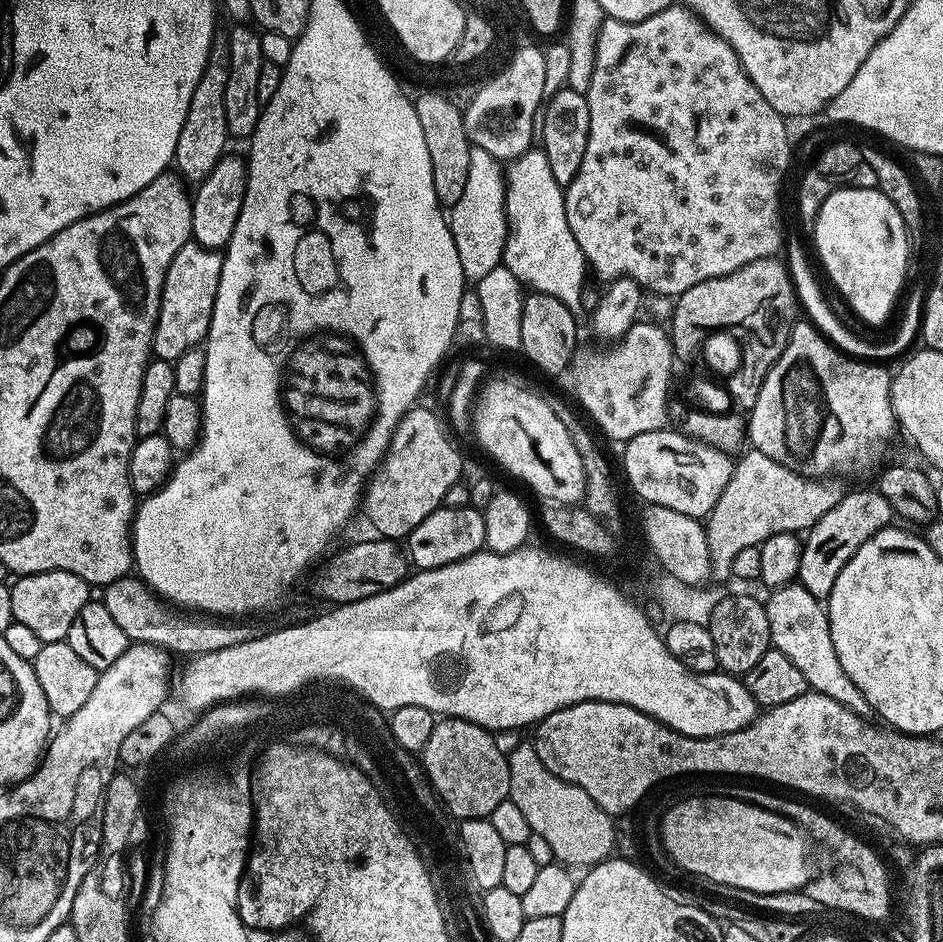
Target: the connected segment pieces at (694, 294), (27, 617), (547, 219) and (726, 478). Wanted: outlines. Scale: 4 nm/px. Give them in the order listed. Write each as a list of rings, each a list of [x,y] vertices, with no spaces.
[[[769,258],[759,260],[753,264],[747,264],[744,268],[734,270],[734,274],[726,274],[722,278],[710,278],[706,282],[698,282],[698,286],[690,286],[681,296],[675,297],[676,312],[681,316],[681,321],[702,320],[704,324],[721,324],[725,330],[734,326],[739,330],[748,320],[750,312],[758,308],[758,304],[770,300],[776,290],[782,288],[782,284],[792,282],[788,275],[787,267],[779,264],[779,259]]]
[[[50,570],[13,580],[16,581],[10,584],[10,602],[14,606],[15,623],[27,626],[31,632],[38,634],[41,644],[67,640],[70,626],[74,618],[78,618],[78,610],[88,604],[90,585],[78,578],[78,574],[70,574],[66,570]]]
[[[533,146],[524,152],[519,158],[511,161],[516,168],[516,188],[514,192],[505,192],[505,214],[508,222],[508,234],[505,238],[504,253],[503,253],[503,267],[510,270],[510,274],[514,274],[514,278],[518,278],[521,285],[525,289],[532,292],[541,292],[542,294],[550,294],[554,298],[558,298],[558,302],[562,302],[573,310],[580,308],[580,296],[583,294],[586,287],[586,281],[584,281],[584,268],[586,272],[586,261],[582,254],[582,246],[578,246],[578,241],[574,239],[574,233],[570,230],[570,222],[566,222],[566,206],[564,205],[564,188],[558,183],[554,182],[554,174],[550,170],[550,161],[546,159],[543,147]]]
[[[665,426],[658,430],[649,430],[646,434],[638,434],[630,438],[624,445],[624,476],[628,484],[644,499],[645,505],[657,504],[670,510],[678,510],[678,514],[686,514],[697,518],[707,517],[714,510],[718,498],[722,498],[722,490],[726,490],[726,482],[730,482],[734,460],[729,453],[718,450],[714,446],[695,440],[683,430],[671,432]]]

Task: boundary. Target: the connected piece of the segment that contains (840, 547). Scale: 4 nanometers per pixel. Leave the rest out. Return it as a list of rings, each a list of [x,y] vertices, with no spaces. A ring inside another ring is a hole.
[[[875,487],[860,488],[857,492],[845,491],[838,506],[834,506],[834,510],[826,510],[826,514],[822,514],[822,518],[818,518],[816,525],[803,537],[798,582],[818,601],[827,601],[830,590],[834,590],[834,582],[838,582],[838,574],[842,574],[842,566],[858,554],[858,546],[878,530],[889,527],[893,520],[890,502]]]

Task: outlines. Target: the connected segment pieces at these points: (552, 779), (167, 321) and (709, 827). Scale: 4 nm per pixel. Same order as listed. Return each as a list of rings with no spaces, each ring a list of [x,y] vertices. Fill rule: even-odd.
[[[535,743],[520,744],[507,753],[510,766],[510,799],[529,822],[531,835],[546,838],[553,857],[565,866],[587,870],[613,855],[616,825],[613,817],[586,790],[558,778],[538,758]]]
[[[190,242],[174,254],[174,262],[166,270],[164,289],[160,295],[158,322],[154,326],[152,356],[175,362],[186,350],[203,345],[208,339],[210,318],[214,314],[214,298],[218,294],[218,278],[222,278],[223,255],[215,248],[203,248]]]
[[[723,794],[723,796],[692,796],[689,800],[680,798],[664,813],[666,813],[664,820],[659,821],[660,840],[664,844],[667,857],[672,860],[677,869],[685,868],[686,871],[693,872],[694,875],[701,876],[704,880],[713,880],[714,883],[725,884],[728,888],[737,888],[740,892],[758,895],[778,895],[780,892],[795,892],[803,889],[808,881],[813,879],[814,871],[812,872],[811,866],[808,865],[808,848],[804,845],[804,840],[806,841],[805,833],[797,828],[796,823],[788,819],[787,816],[780,816],[776,812],[759,808],[745,800],[737,800],[729,794]]]

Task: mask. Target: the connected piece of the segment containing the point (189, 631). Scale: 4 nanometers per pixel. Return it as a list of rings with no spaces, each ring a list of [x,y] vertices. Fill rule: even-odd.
[[[132,574],[107,585],[103,592],[102,602],[106,606],[106,610],[110,610],[114,622],[118,622],[118,626],[122,626],[129,641],[137,644],[152,644],[156,648],[164,649],[169,654],[177,652],[178,655],[184,656],[183,658],[226,649],[228,646],[238,645],[239,642],[250,641],[258,634],[257,628],[248,625],[251,624],[248,622],[201,618],[196,614],[185,614],[161,600],[155,592],[145,586],[143,580]]]

